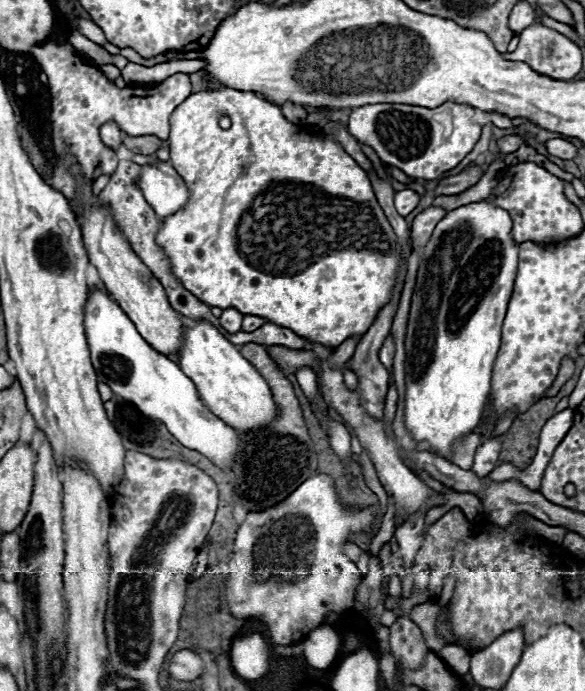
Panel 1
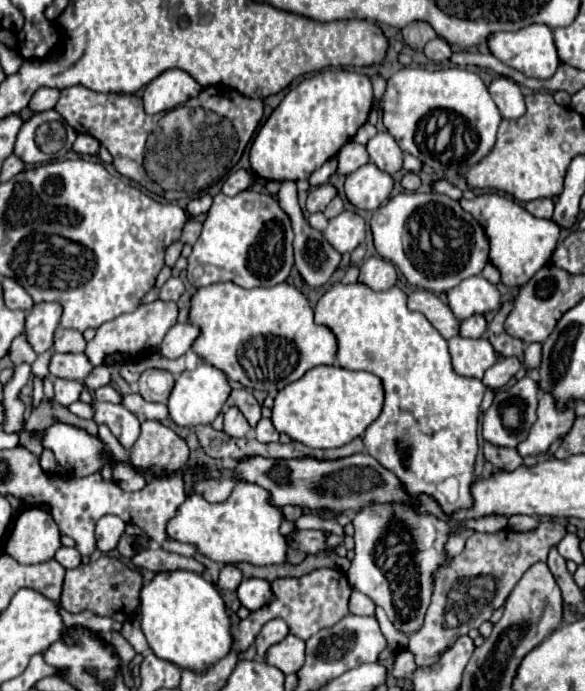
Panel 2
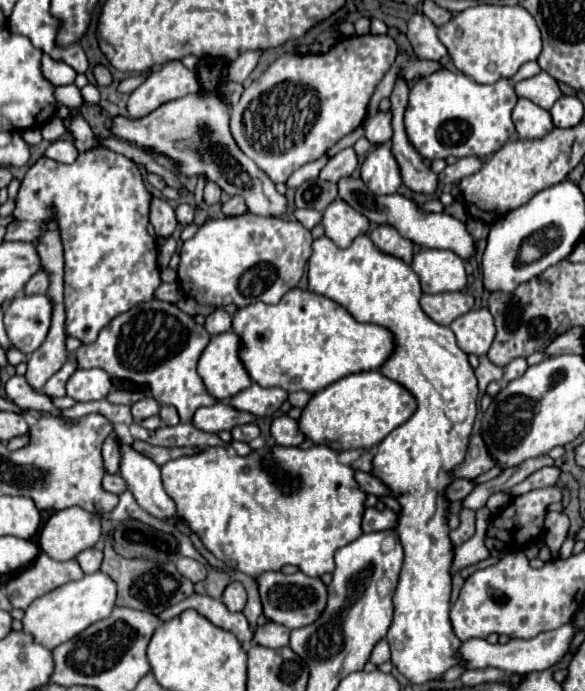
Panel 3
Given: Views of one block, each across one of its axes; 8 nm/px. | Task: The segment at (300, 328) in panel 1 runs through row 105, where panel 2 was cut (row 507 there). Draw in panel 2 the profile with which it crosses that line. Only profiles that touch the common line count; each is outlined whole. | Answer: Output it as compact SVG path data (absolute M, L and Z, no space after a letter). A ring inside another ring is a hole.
M236 482L232 494L222 504L210 504L202 496L188 496L182 512L168 522L166 536L170 540L188 542L204 556L220 564L248 562L256 566L280 564L286 560L286 540L278 532L282 514L276 506L268 504L268 492L256 484Z

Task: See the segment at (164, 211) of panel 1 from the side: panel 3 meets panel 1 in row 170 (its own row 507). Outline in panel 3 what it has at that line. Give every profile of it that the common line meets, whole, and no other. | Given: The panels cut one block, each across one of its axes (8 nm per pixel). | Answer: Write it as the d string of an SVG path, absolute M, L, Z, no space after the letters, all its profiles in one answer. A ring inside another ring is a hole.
M122 444L120 476L126 480L128 490L134 494L140 508L144 508L150 516L166 522L180 522L174 500L162 488L160 466L128 444Z

